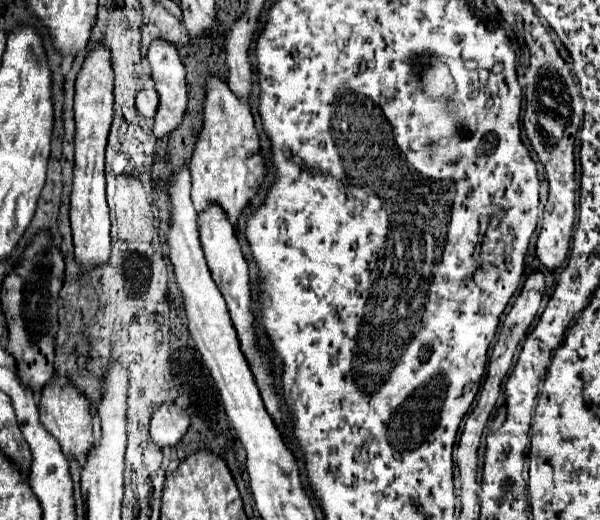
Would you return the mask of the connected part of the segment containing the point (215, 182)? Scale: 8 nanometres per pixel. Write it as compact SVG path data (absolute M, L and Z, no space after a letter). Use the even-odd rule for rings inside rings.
M209 78L207 100L205 100L205 124L195 144L193 160L189 164L191 182L193 182L191 200L197 214L203 212L211 204L219 204L237 232L237 220L241 212L251 204L259 188L259 182L253 178L259 176L261 182L265 178L263 158L257 156L259 150L261 150L259 134L255 130L255 122L249 112L249 106L243 104L227 88L227 82L219 78ZM255 158L257 158L257 170L253 170Z

